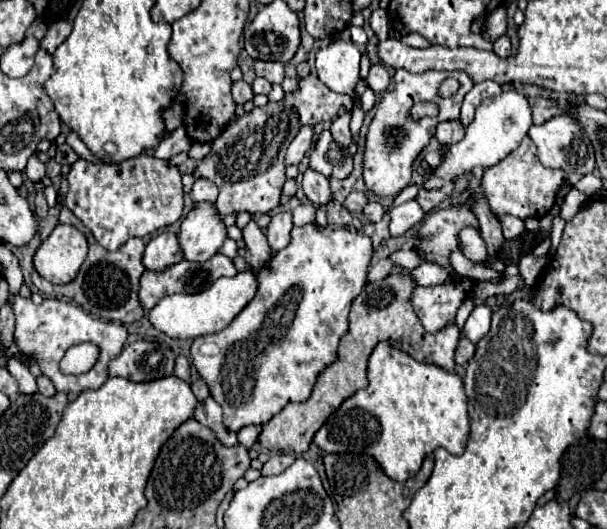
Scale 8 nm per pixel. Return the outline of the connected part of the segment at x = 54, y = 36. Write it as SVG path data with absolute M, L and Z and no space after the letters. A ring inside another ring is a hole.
M66 19L54 21L54 23L48 27L48 33L44 35L44 39L40 41L40 47L46 49L48 53L54 53L56 47L68 37L70 31L72 31L72 23L70 23L70 21L66 21Z

